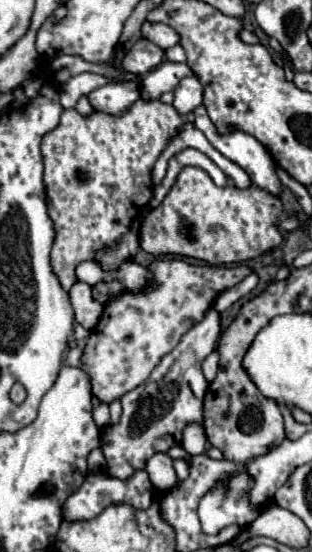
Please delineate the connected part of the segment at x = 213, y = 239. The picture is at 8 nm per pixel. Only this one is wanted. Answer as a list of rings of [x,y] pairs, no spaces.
[[[185,166],[163,202],[145,216],[139,230],[139,244],[155,256],[187,256],[211,266],[249,262],[281,244],[283,236],[277,228],[281,210],[281,200],[261,188],[219,188],[201,168]]]

